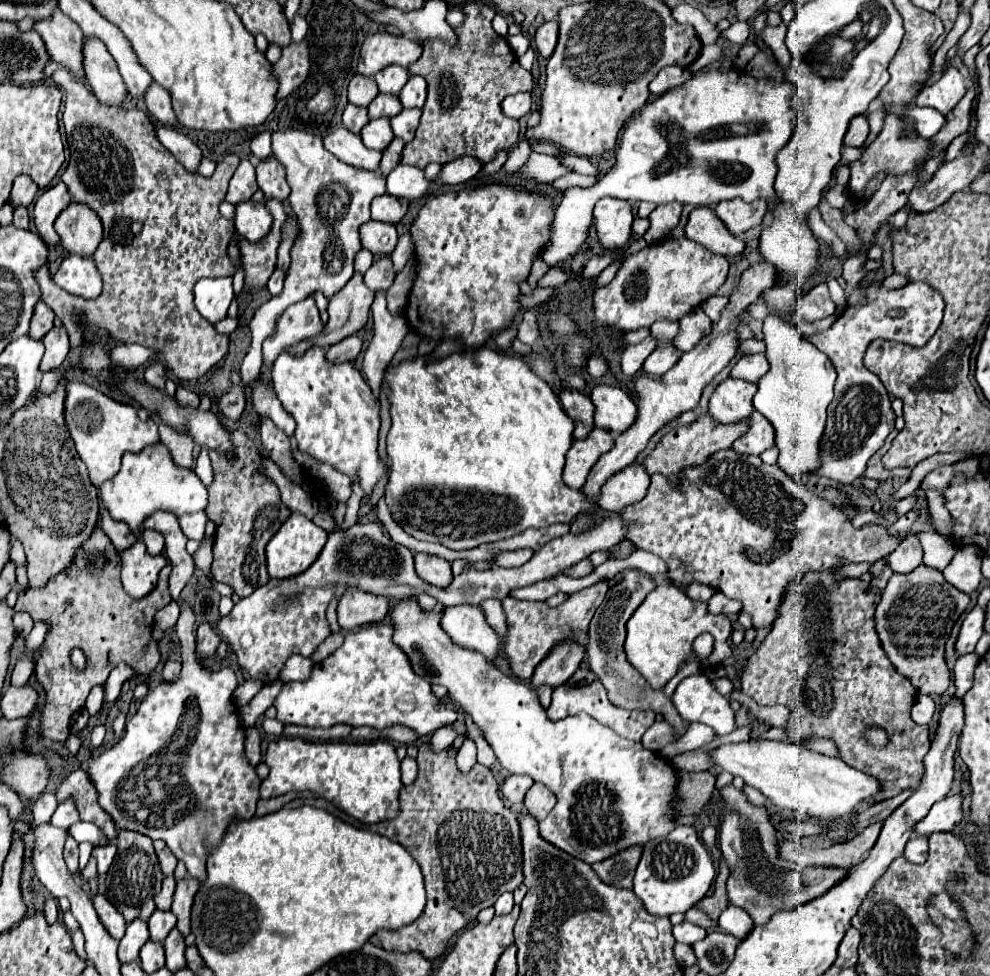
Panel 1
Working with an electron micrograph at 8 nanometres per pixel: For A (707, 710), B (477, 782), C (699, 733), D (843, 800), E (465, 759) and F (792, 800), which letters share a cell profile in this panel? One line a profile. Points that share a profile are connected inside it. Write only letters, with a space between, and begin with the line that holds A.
A
B
C
D F
E

